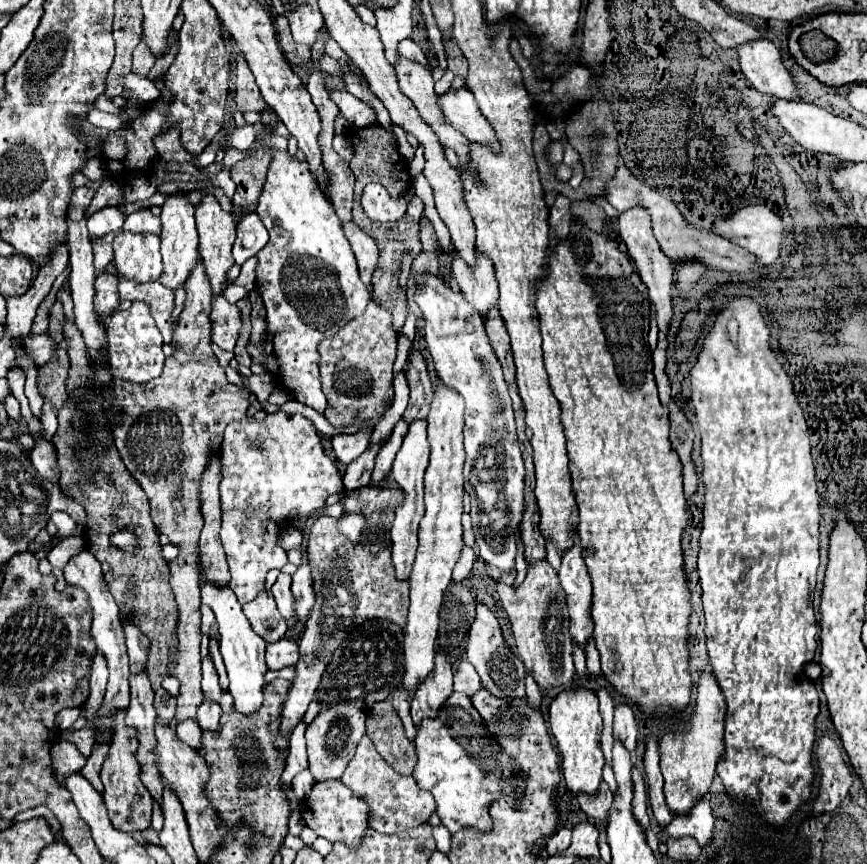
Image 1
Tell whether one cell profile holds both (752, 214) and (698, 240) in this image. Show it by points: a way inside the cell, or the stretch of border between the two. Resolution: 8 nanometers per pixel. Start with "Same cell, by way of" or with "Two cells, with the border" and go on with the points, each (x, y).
Two cells, with the border (713, 230), (717, 235), (744, 247), (751, 255), (756, 255), (757, 263), (762, 268)

